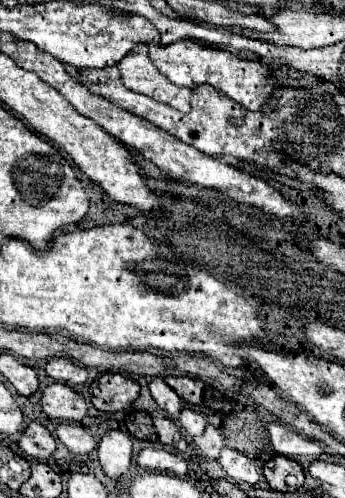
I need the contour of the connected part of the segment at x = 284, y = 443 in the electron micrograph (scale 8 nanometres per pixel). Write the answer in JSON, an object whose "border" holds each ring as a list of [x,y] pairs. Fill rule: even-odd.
{"border":[[[272,422],[268,426],[268,436],[270,436],[274,450],[278,454],[286,456],[286,458],[294,458],[294,456],[314,456],[314,458],[318,458],[324,452],[316,442],[296,434],[294,430],[288,430],[288,426],[284,426],[280,422]]]}

